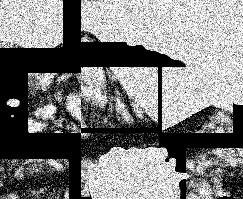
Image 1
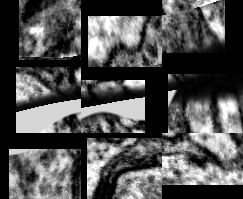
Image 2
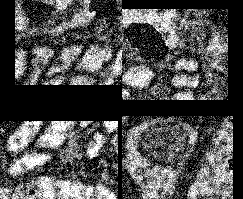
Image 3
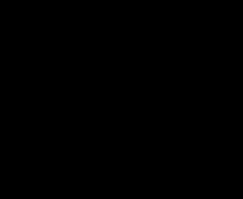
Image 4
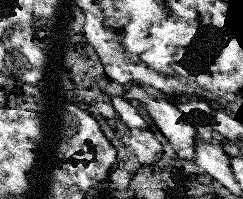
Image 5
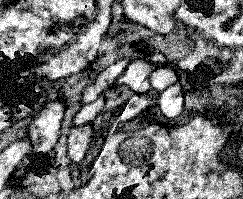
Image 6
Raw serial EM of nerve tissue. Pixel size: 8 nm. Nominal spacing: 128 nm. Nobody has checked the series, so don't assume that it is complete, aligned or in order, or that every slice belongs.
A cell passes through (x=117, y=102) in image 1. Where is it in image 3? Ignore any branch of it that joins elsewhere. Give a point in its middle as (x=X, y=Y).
(x=95, y=57)

